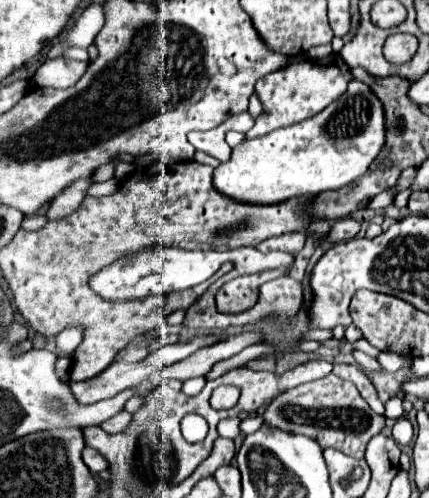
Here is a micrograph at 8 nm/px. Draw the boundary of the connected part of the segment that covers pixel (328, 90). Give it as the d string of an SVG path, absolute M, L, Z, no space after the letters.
M334 54L334 60L332 56L320 58L320 60L306 60L306 62L290 64L284 70L266 74L266 78L260 78L256 82L256 94L262 102L264 112L256 118L254 128L248 130L246 136L258 138L276 128L312 118L314 114L322 112L328 104L336 102L346 92L346 86L350 80L352 80L350 68L344 64L344 60L338 54Z

